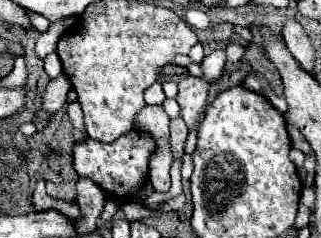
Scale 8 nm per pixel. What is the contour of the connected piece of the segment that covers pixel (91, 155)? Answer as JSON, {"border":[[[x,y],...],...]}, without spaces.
{"border":[[[132,129],[130,133],[118,137],[112,143],[102,143],[96,139],[86,137],[72,149],[74,169],[82,177],[90,177],[96,185],[104,189],[104,193],[116,201],[132,201],[134,195],[140,191],[142,183],[148,181],[148,159],[156,151],[156,139],[144,131]]]}

